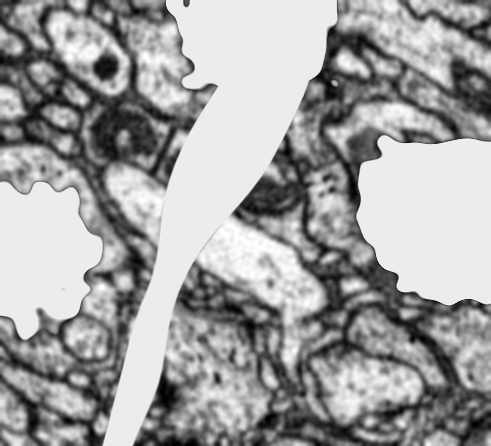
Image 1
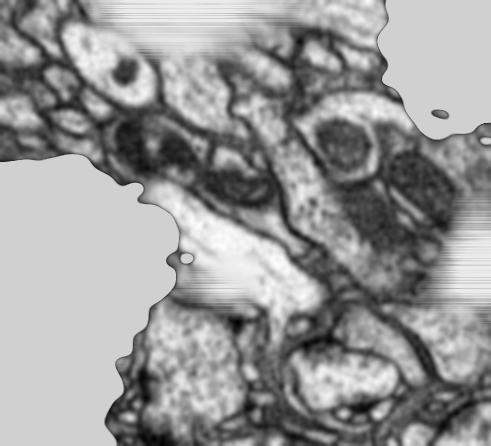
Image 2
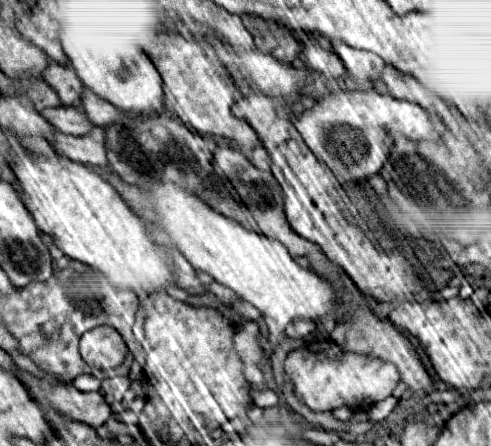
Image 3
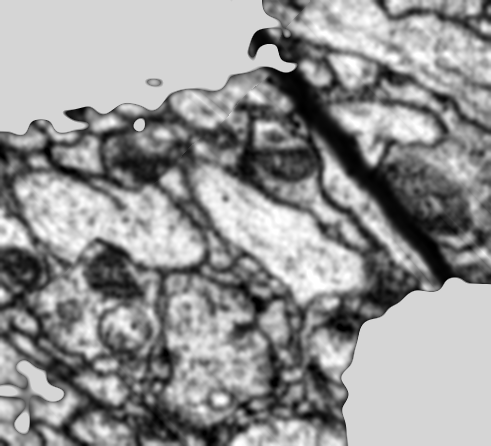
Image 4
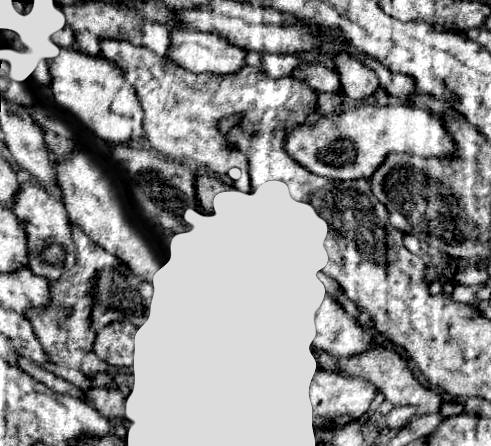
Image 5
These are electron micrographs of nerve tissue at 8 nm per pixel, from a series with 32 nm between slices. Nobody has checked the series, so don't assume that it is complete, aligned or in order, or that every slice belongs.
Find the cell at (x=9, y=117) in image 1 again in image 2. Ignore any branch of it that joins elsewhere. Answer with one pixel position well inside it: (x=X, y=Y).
(x=15, y=110)

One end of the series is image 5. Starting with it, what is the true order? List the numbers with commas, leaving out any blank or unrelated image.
5, 4, 3, 2, 1

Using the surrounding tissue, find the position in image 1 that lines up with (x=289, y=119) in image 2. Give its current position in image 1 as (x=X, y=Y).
(x=326, y=132)

